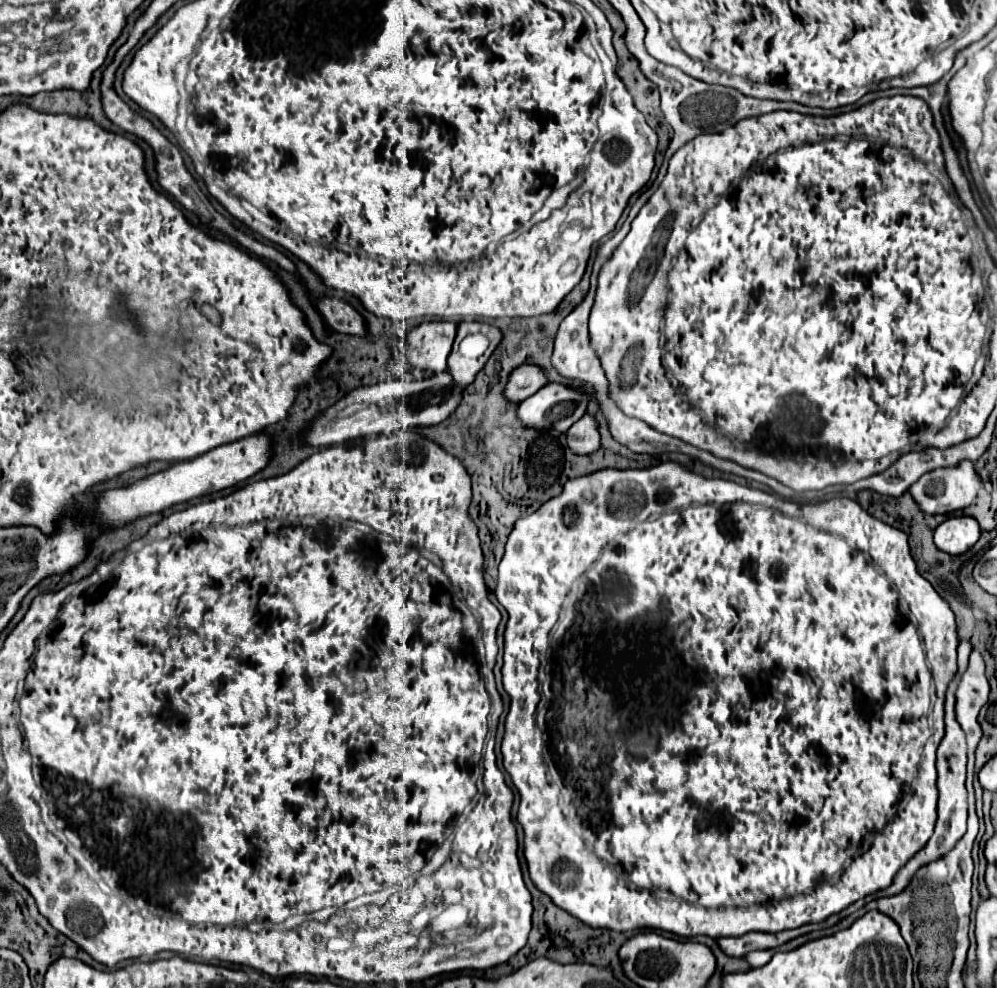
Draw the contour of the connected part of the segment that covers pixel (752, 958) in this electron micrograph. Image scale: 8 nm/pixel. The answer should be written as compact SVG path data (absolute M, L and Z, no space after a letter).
M754 950L754 952L746 954L746 960L750 962L752 968L760 968L760 966L764 966L766 962L770 962L770 958L774 956L774 952L776 952L776 950Z

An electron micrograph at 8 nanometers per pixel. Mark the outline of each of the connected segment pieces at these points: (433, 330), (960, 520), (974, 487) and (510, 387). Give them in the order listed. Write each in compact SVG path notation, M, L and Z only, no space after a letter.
M448 320L424 322L404 336L404 354L414 368L426 372L446 370L446 360L452 350L457 324Z
M956 516L942 522L933 535L933 541L942 552L948 554L964 554L970 550L980 538L980 526L976 518Z
M960 462L958 466L922 474L922 478L910 486L910 494L920 510L928 514L946 514L970 506L978 494L978 486L980 478L974 464Z
M522 364L518 366L512 374L510 374L510 380L506 384L506 390L504 390L504 396L510 400L510 402L522 402L526 400L528 396L536 394L542 386L546 386L548 380L546 380L546 374L540 366L534 366L534 364Z

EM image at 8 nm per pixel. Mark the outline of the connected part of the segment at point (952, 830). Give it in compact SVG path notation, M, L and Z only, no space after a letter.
M962 640L960 642L960 646L958 646L958 672L956 672L956 678L952 680L952 684L950 684L950 690L948 690L948 696L946 696L946 736L944 736L944 740L940 742L940 748L938 748L938 762L936 762L936 768L938 768L938 790L940 790L940 800L938 800L938 822L936 822L936 830L934 830L934 834L932 834L932 838L930 838L930 842L922 848L922 850L918 850L918 854L896 874L896 878L894 878L894 882L886 888L886 890L880 890L880 892L876 892L876 894L872 894L872 896L866 896L864 900L860 900L860 902L856 902L854 906L850 906L850 912L854 912L854 910L858 910L858 908L862 908L866 902L870 902L870 900L874 900L874 898L880 898L880 896L894 896L894 894L900 894L906 886L908 886L908 882L910 882L910 878L914 876L914 872L918 870L918 868L922 868L922 866L926 866L926 864L930 864L930 862L934 862L934 860L938 860L942 854L946 854L948 850L952 850L954 848L954 844L964 836L964 832L966 832L966 816L968 816L968 802L966 802L966 786L964 786L964 780L966 780L966 750L968 750L968 746L966 746L966 736L964 736L964 730L962 730L962 726L956 722L956 712L954 712L954 690L958 688L958 680L960 680L960 676L964 674L964 670L966 670L966 666L968 666L968 656L970 656L970 652L972 652L972 646L970 646L970 642L966 642L966 640Z

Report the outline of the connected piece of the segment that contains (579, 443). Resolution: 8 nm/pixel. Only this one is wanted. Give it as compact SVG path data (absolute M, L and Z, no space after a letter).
M586 414L582 420L570 426L566 432L568 436L568 446L576 454L592 454L600 448L600 432L598 432L598 422L592 414Z

